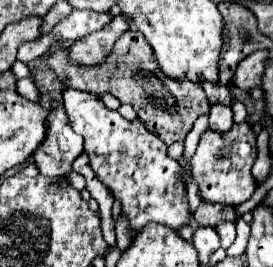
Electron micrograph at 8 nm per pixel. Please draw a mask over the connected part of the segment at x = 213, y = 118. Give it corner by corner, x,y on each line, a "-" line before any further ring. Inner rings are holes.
211,105
211,113
209,113
209,129
215,133
225,133
229,131
233,125
233,113
231,107
227,105

